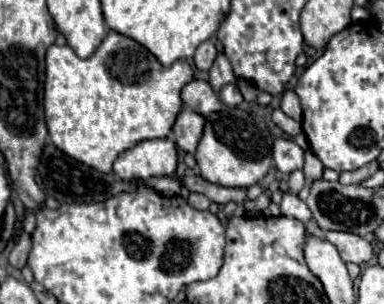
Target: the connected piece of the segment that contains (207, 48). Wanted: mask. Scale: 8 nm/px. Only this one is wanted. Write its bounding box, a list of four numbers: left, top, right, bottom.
[195,41,217,71]

